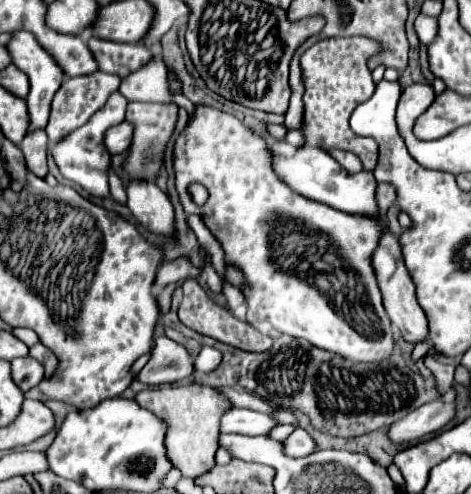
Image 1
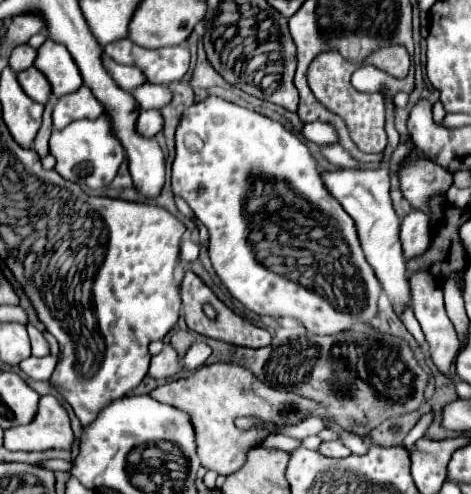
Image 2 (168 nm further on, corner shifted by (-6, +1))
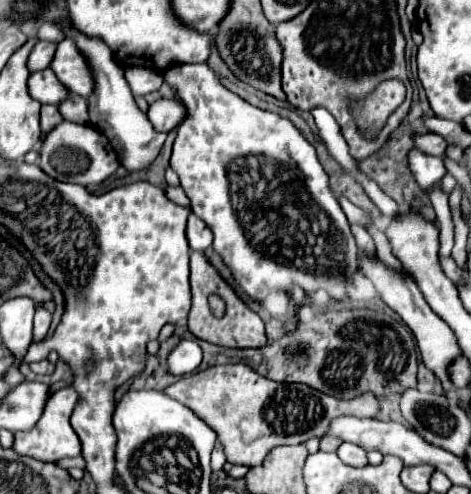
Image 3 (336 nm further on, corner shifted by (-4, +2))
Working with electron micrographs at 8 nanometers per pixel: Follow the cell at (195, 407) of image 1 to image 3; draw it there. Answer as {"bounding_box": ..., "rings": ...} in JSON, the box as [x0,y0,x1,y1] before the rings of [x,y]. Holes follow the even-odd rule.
{"bounding_box":[164,362,380,466],"rings":[[[242,362],[212,366],[184,376],[164,392],[170,398],[186,404],[208,426],[214,428],[218,440],[224,444],[228,462],[244,466],[262,464],[266,454],[276,446],[304,444],[310,438],[324,438],[330,422],[338,416],[376,418],[380,412],[380,404],[374,394],[360,394],[352,400],[330,398],[312,386],[302,386],[296,382],[274,382],[264,378]]]}

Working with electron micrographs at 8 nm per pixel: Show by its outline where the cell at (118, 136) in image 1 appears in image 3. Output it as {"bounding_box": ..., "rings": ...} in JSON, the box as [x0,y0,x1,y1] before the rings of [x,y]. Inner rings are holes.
{"bounding_box":[148,98,186,132],"rings":[[[178,98],[156,100],[154,104],[150,104],[150,110],[148,110],[148,120],[158,132],[174,130],[184,118],[186,118],[186,108]]]}

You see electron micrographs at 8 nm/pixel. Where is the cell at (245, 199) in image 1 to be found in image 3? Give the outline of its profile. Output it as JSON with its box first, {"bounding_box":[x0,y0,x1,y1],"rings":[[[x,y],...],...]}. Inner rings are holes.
{"bounding_box":[164,64,358,300],"rings":[[[206,64],[168,68],[164,72],[164,82],[188,110],[186,120],[178,126],[170,166],[190,198],[192,212],[214,232],[212,248],[220,252],[224,262],[232,268],[244,292],[254,300],[264,300],[272,290],[290,292],[292,284],[300,284],[306,294],[324,288],[332,300],[344,300],[346,280],[358,270],[358,246],[346,214],[328,188],[328,174],[320,166],[314,146],[288,118],[260,110],[224,88],[220,78]]]}

